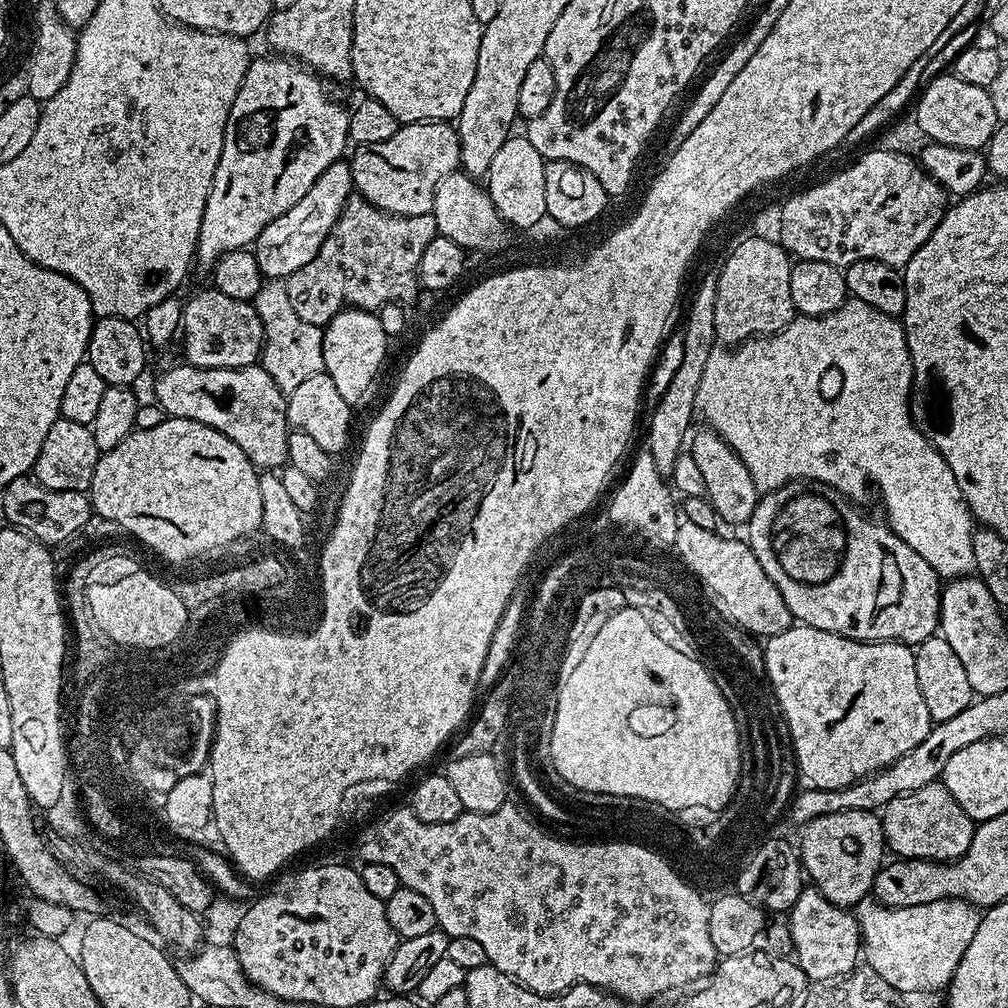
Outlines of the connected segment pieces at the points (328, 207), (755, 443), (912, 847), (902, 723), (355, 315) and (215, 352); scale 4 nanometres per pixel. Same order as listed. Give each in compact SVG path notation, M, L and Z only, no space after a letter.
M344 158L335 160L318 178L318 182L314 182L310 190L306 190L306 195L299 202L294 202L294 206L290 206L290 210L286 210L282 218L270 222L270 226L266 226L262 234L258 234L254 251L261 277L284 280L302 270L302 266L306 266L306 262L310 262L310 258L314 258L318 250L322 250L322 242L326 242L346 202L353 195L351 163Z
M847 299L840 307L825 316L800 316L794 318L781 332L773 332L770 336L761 336L735 345L731 350L724 346L713 347L712 353L706 358L706 366L702 370L702 382L698 382L696 391L695 411L704 415L709 429L715 432L729 448L736 451L736 456L742 458L746 470L750 470L750 478L754 478L757 493L773 492L781 488L789 480L817 480L836 488L843 496L856 498L864 488L868 476L880 487L880 496L884 499L886 523L910 550L922 554L926 562L941 578L959 578L975 573L974 550L972 534L974 517L964 501L962 490L958 490L958 482L954 478L954 470L938 454L936 447L931 444L929 437L912 425L912 416L908 413L908 395L914 392L914 377L912 374L912 359L908 353L908 343L904 337L903 323L897 317L882 314L882 310L874 310L874 306L866 306L861 300Z
M942 782L927 784L922 786L922 790L913 792L901 792L898 798L891 800L882 809L882 819L884 821L884 842L889 849L892 848L897 857L906 860L939 860L941 862L951 862L958 860L966 850L970 848L970 842L976 833L976 824L968 817L966 810L954 802L954 794L946 790Z
M793 626L782 634L767 637L763 649L764 668L788 724L796 767L811 787L826 790L845 788L855 780L893 764L902 758L902 754L910 754L910 750L930 734L934 722L930 710L926 710L922 690L918 690L916 653L909 645L851 640L826 630Z
M346 308L324 328L324 371L334 386L338 386L338 394L342 394L348 404L359 405L359 400L371 390L388 344L390 338L382 330L379 315L372 310Z
M215 286L207 287L183 301L183 359L194 368L245 368L257 363L264 349L264 331L255 303L229 298Z

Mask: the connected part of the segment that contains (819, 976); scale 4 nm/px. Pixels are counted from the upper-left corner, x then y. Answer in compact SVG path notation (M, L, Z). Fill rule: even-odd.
M805 886L792 911L787 913L788 933L792 936L791 951L809 981L831 982L849 976L862 956L860 924L849 909L831 904L816 888Z

